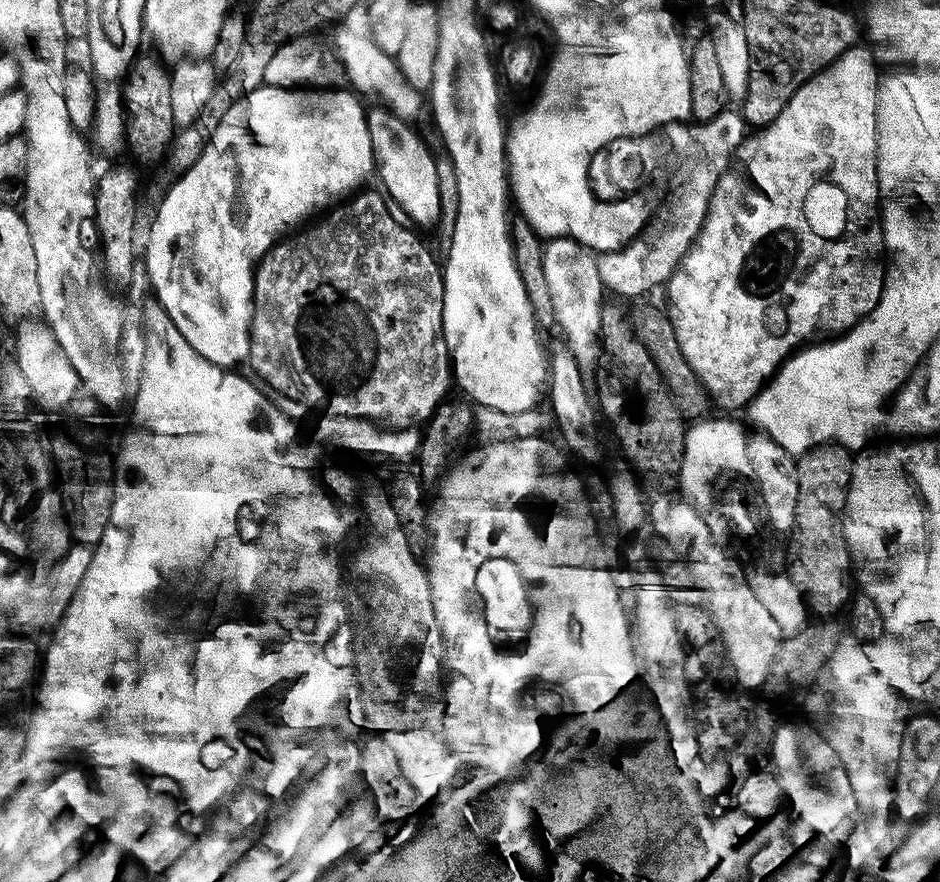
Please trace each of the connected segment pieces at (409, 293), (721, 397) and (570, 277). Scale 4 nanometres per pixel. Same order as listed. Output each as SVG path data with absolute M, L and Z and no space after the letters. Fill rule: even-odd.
M357 191L351 198L333 207L327 215L320 218L325 220L317 219L312 222L317 224L309 223L295 234L273 244L257 264L252 290L252 341L247 363L252 364L254 371L268 376L269 386L274 391L281 392L281 397L298 400L305 409L317 408L317 413L325 416L362 418L365 422L383 422L388 426L420 426L433 416L436 407L444 403L449 395L448 383L451 385L454 380L442 330L444 274L438 260L436 264L432 257L431 250L411 232L413 229L407 223L404 225L396 221L397 213L390 207L389 201L379 191L364 191Z
M848 48L834 63L815 72L805 84L798 86L780 114L772 116L761 132L753 136L751 133L736 149L735 159L744 163L744 180L735 170L729 170L716 181L716 188L708 201L708 213L704 215L704 225L680 260L680 265L667 280L666 311L678 346L692 368L693 375L710 393L711 403L715 407L717 404L720 408L747 409L793 352L817 338L835 338L847 332L859 320L865 320L874 306L878 306L886 271L884 230L880 223L880 183L876 165L876 90L880 86L881 73L876 72L876 60L871 52L873 49L868 48Z
M557 236L543 245L542 268L545 271L550 302L553 304L554 324L560 327L563 343L572 352L581 369L587 370L602 356L600 330L606 315L606 289L600 281L595 257L589 249L568 236Z

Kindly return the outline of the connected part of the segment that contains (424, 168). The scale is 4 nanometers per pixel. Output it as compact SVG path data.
M376 106L373 112L371 109L367 113L367 118L374 164L384 183L383 191L394 204L396 199L395 207L401 213L404 211L413 225L434 223L440 216L440 176L436 173L436 160L432 157L431 150L420 141L419 134L414 129L407 128L404 125L407 123L391 110Z

